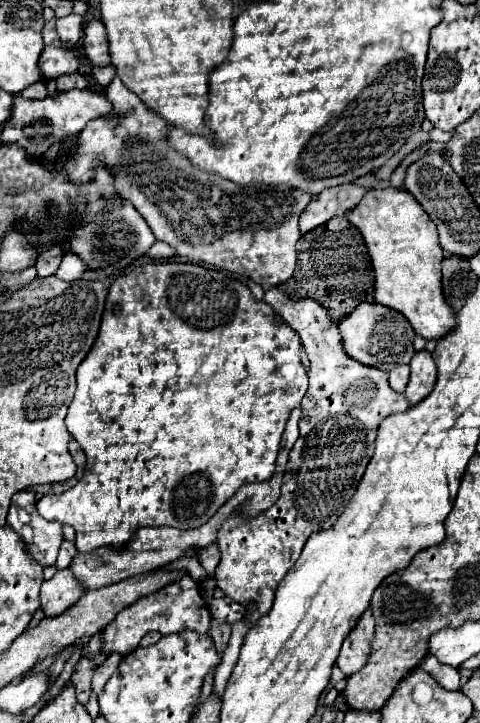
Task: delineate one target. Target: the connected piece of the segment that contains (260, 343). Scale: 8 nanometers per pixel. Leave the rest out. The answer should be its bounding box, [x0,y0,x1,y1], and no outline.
[36,263,308,553]

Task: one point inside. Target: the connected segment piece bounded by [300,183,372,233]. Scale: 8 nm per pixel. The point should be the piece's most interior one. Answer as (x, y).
(334, 202)

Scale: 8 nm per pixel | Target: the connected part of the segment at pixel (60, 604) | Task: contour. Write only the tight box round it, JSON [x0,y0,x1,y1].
[40,567,86,617]

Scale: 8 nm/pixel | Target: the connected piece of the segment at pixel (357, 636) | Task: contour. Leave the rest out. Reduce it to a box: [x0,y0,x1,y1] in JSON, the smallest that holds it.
[336,609,374,677]

